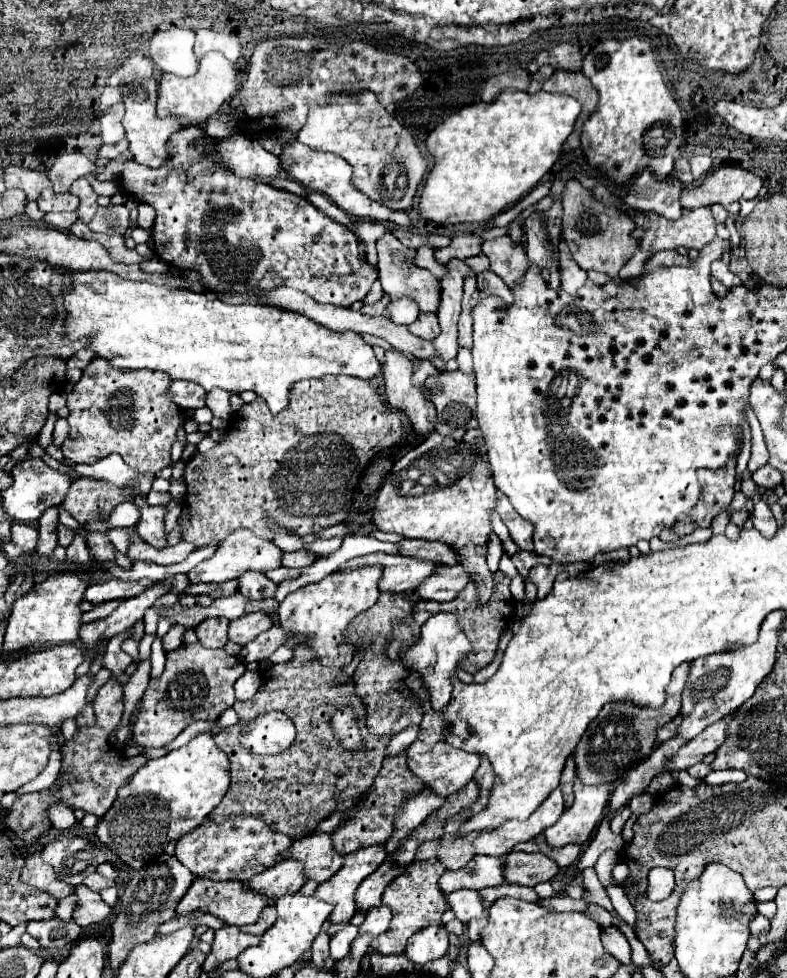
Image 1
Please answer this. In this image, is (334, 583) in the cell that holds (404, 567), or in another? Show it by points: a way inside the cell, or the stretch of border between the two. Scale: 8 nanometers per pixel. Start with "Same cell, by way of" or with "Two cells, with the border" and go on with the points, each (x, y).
Two cells, with the border (337, 570), (344, 571), (344, 569), (379, 565), (383, 569), (382, 578), (379, 580), (378, 583), (378, 589), (380, 591)

